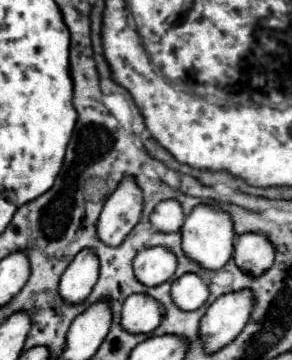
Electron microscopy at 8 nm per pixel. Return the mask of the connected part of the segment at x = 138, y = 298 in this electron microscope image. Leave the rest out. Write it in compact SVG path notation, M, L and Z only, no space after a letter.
M132 294L122 308L122 326L134 334L150 334L160 324L160 302L152 296Z

